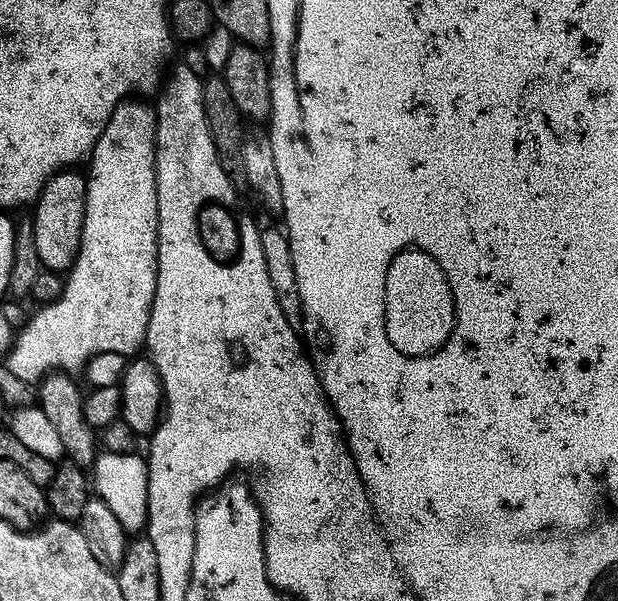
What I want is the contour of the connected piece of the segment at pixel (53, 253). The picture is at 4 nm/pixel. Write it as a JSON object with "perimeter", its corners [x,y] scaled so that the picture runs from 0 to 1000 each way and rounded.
{"perimeter":[[[100,283],[83,295],[66,314],[66,323],[52,348],[55,353],[50,356],[50,368],[55,379],[57,416],[61,419],[68,448],[105,456],[123,436],[138,368],[139,311],[141,300],[133,288],[129,293],[125,283]]]}

